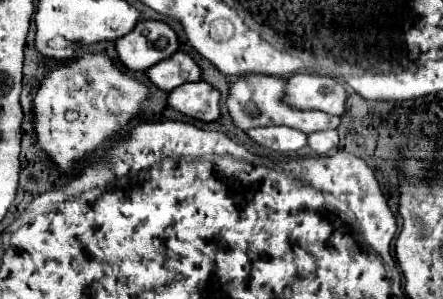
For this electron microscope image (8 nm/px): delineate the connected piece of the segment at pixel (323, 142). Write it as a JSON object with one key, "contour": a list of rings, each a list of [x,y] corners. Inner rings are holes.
{"contour":[[[330,129],[330,131],[316,131],[316,133],[308,135],[308,147],[316,155],[326,155],[336,145],[338,145],[338,133],[334,129]]]}

